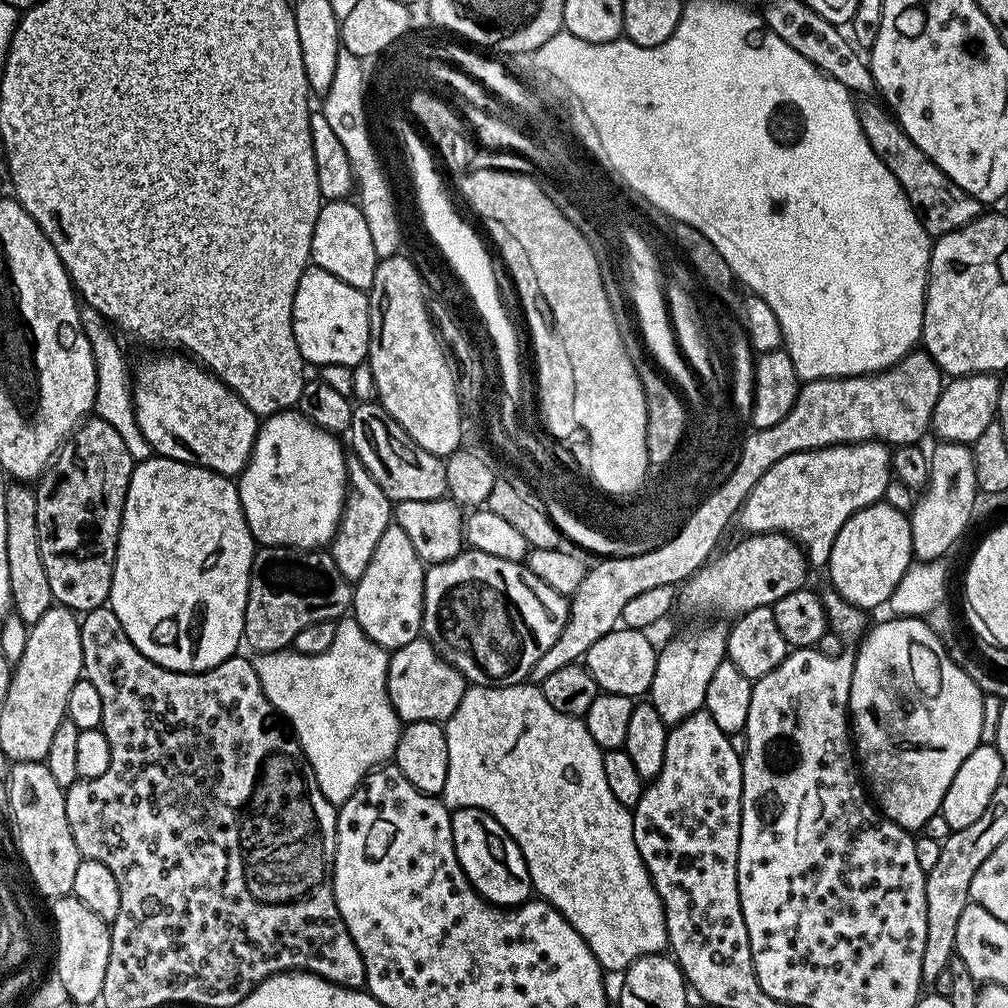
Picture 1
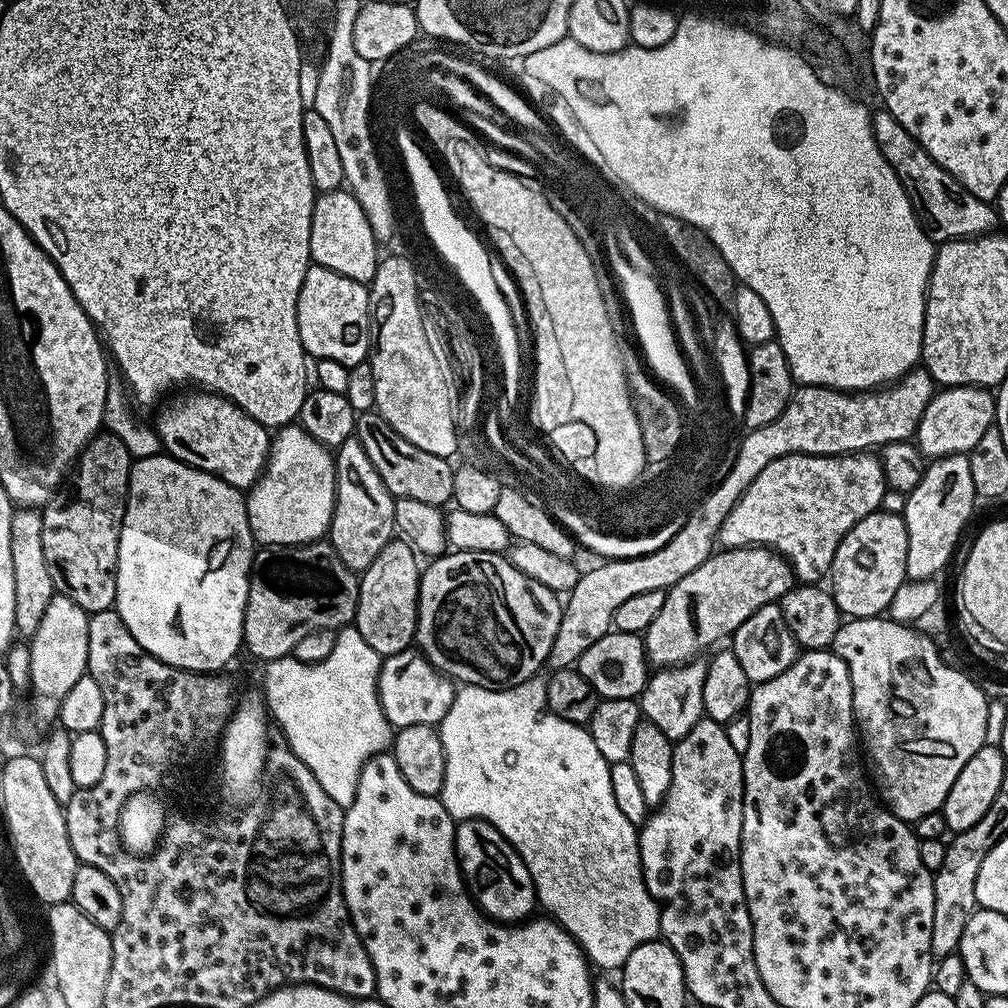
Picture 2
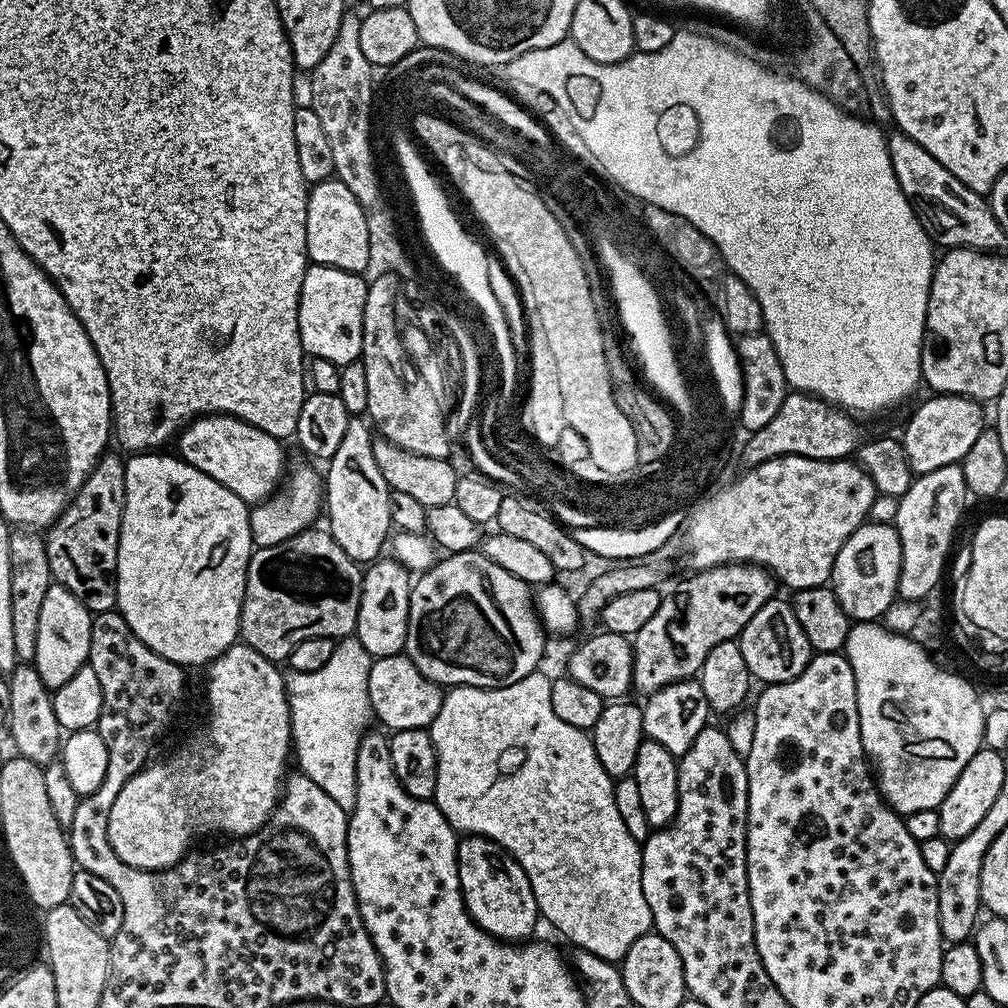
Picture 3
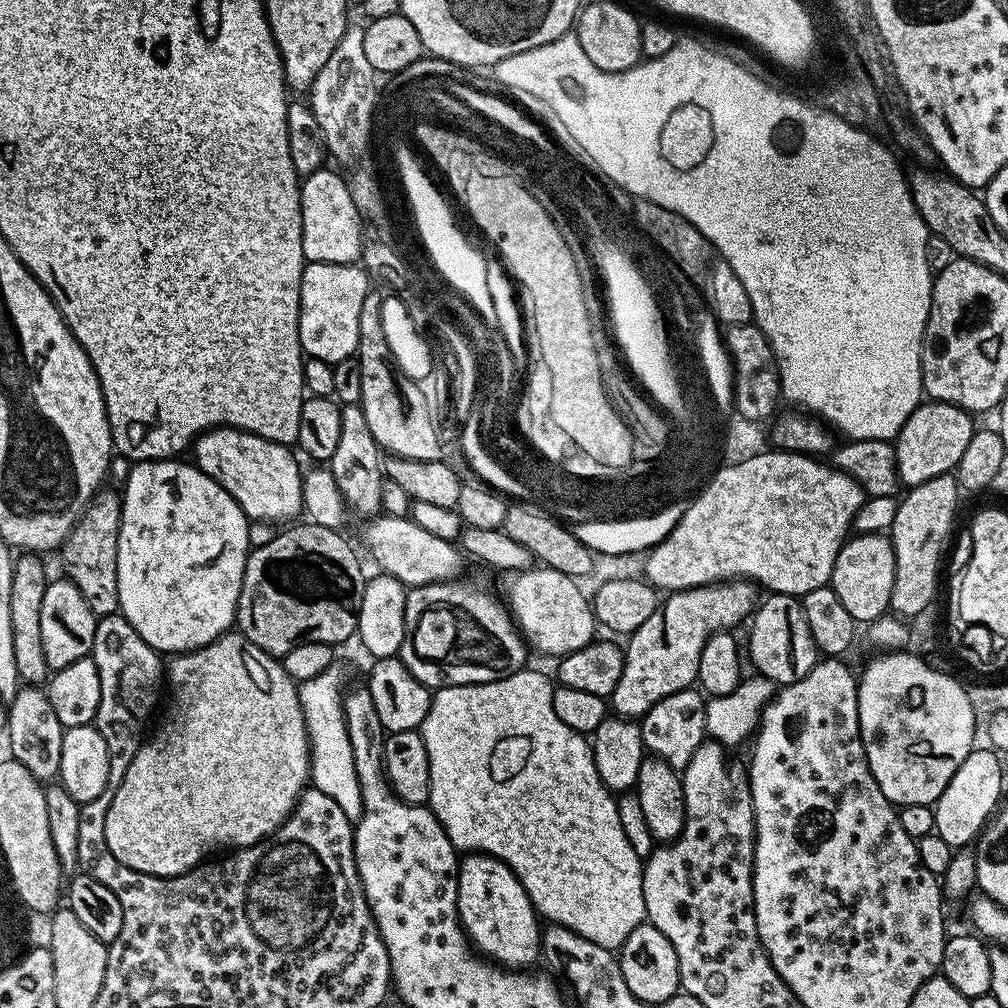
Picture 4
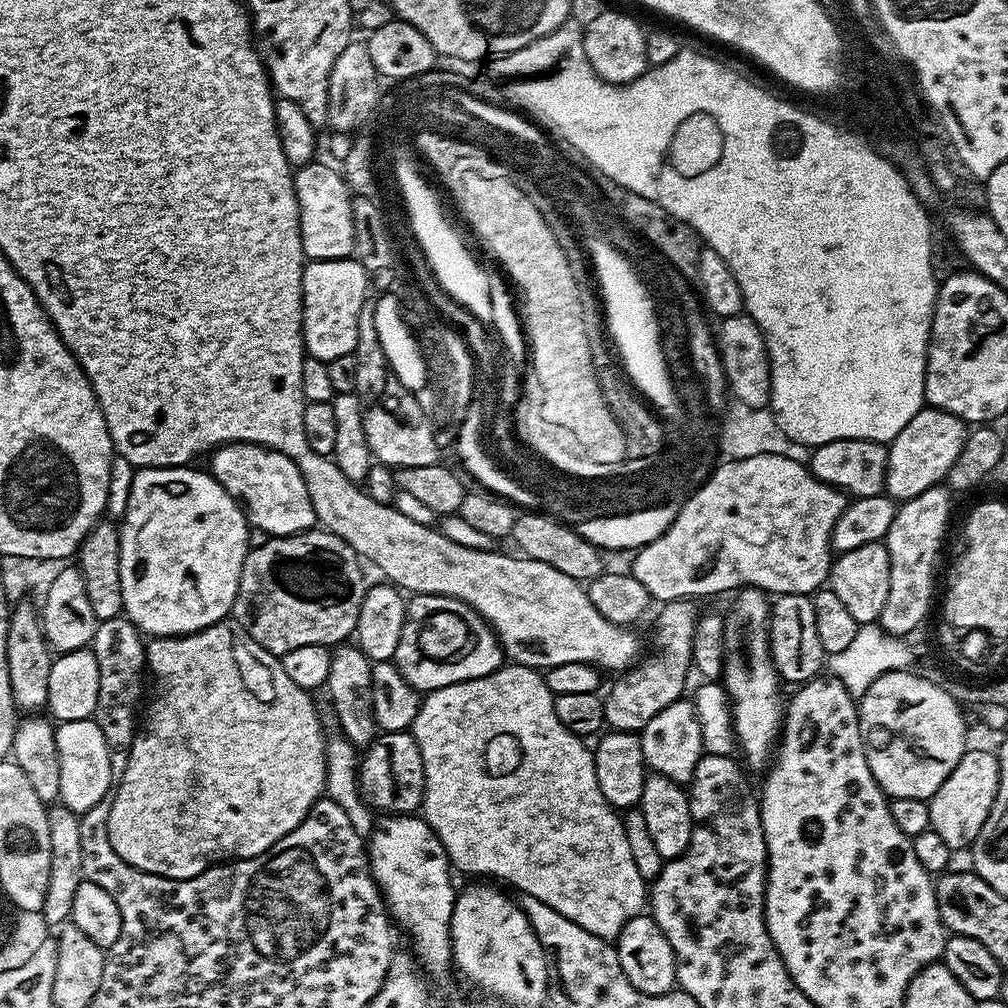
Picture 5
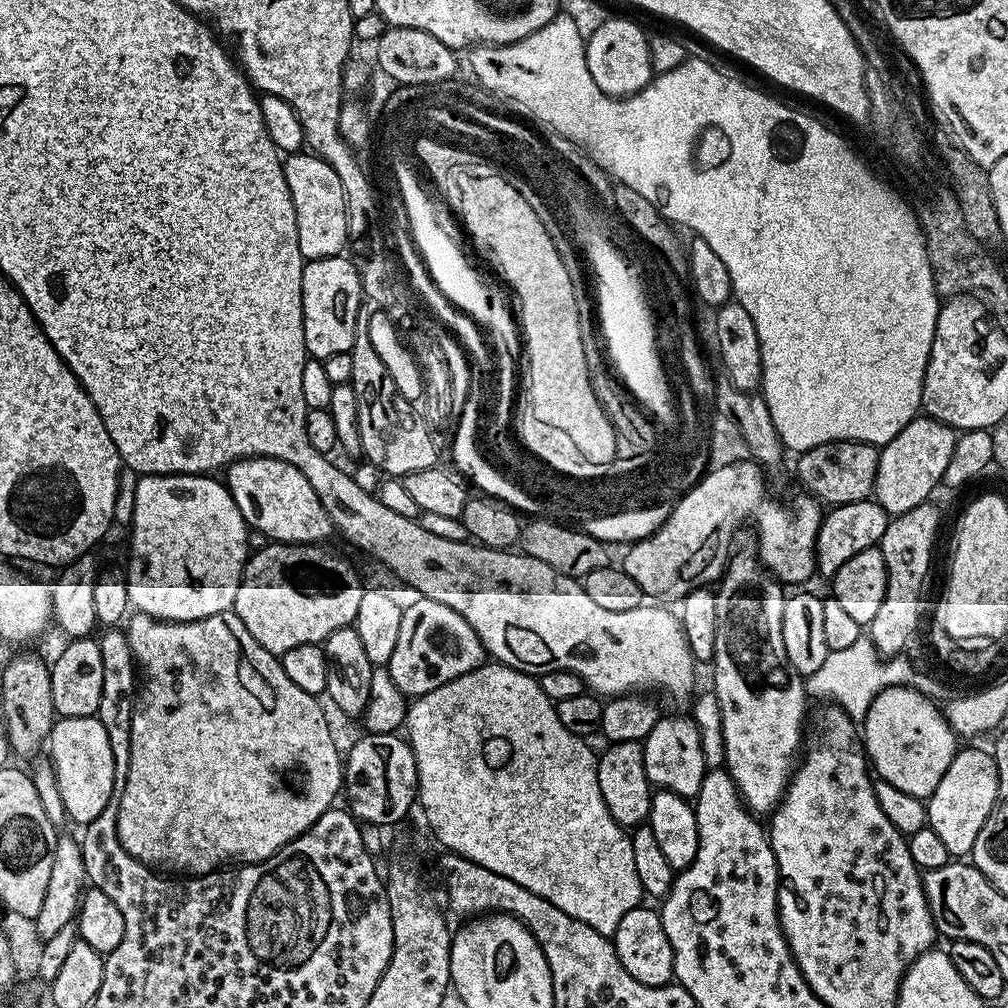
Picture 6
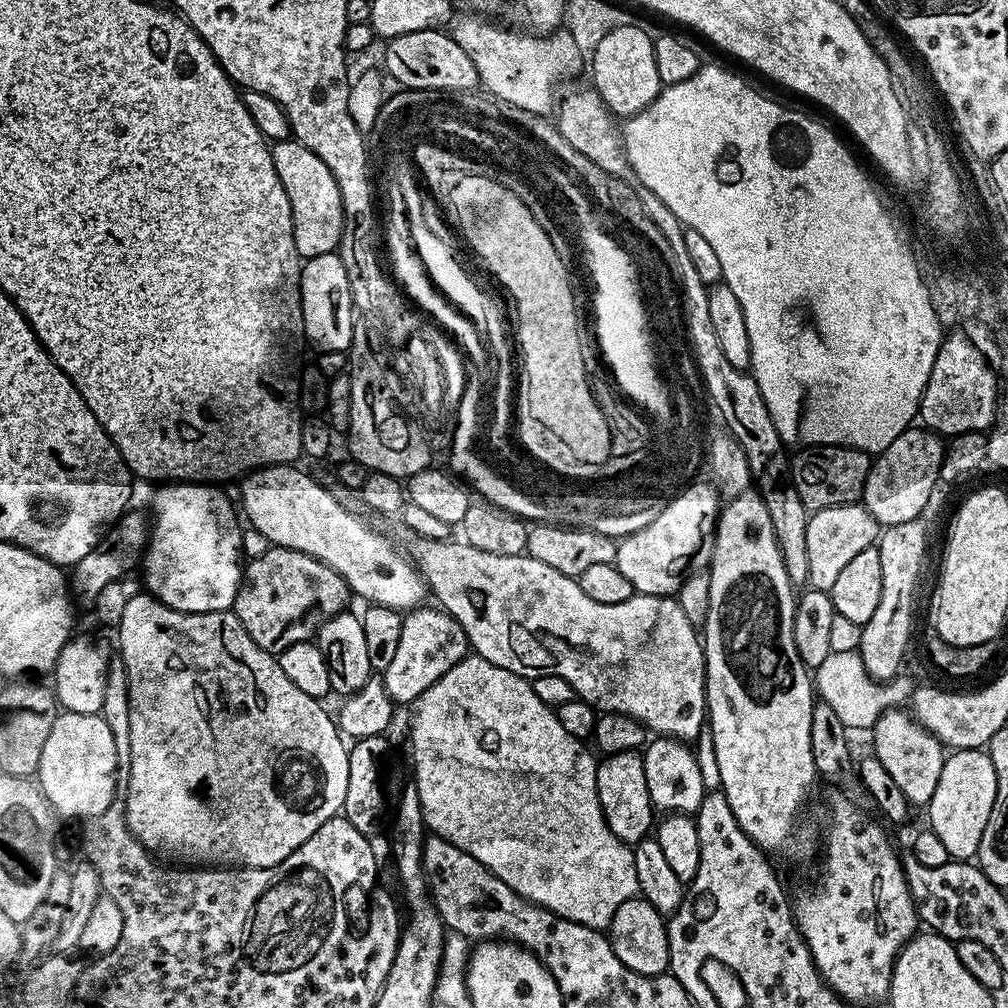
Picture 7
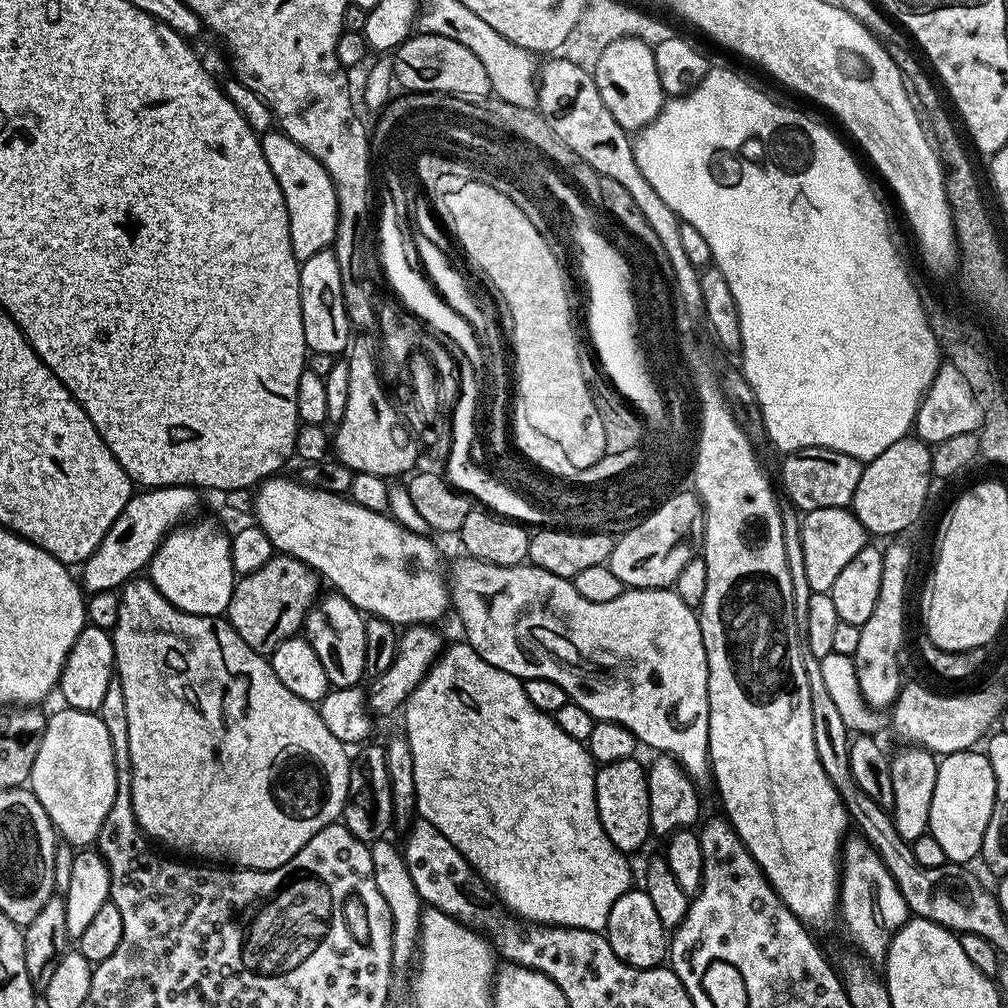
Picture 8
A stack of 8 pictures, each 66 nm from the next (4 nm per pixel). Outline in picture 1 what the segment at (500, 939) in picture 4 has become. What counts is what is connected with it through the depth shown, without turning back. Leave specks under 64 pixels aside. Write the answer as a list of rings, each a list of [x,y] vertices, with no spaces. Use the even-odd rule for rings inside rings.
[[[458,808],[452,812],[452,837],[454,838],[454,850],[466,878],[476,888],[476,893],[483,900],[490,904],[495,904],[498,908],[516,908],[524,904],[527,900],[533,899],[534,889],[530,870],[526,866],[526,858],[522,858],[522,850],[506,834],[502,822],[498,822],[486,810],[481,808]]]

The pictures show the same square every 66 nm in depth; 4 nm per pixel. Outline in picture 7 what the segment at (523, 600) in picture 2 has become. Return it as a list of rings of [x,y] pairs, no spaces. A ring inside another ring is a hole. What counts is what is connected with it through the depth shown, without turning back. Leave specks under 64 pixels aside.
[[[413,607],[407,613],[409,616],[403,617],[402,634],[398,638],[394,662],[390,662],[390,666],[386,666],[382,673],[386,690],[397,705],[411,705],[427,688],[434,686],[434,682],[438,682],[438,678],[442,678],[446,670],[450,670],[470,652],[466,634],[457,620],[439,607],[420,607]]]

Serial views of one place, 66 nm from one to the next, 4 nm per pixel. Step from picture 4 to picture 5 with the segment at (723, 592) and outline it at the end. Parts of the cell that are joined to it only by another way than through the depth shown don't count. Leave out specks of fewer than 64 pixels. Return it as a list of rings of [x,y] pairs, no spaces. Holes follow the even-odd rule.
[[[691,599],[670,600],[656,616],[656,648],[652,653],[619,673],[609,692],[603,693],[604,722],[614,732],[634,732],[639,734],[654,718],[654,714],[666,710],[674,701],[685,695],[684,683],[688,671],[693,671],[692,639],[695,636],[698,611]]]

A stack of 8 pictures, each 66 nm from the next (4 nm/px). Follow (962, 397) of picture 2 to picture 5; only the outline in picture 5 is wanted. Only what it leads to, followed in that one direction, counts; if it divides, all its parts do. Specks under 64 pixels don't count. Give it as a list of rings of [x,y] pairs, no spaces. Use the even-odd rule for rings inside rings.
[[[927,406],[921,408],[887,445],[888,469],[884,492],[893,500],[903,502],[922,494],[922,490],[937,487],[947,477],[950,466],[954,466],[954,458],[962,454],[969,431],[969,425],[954,414]]]

